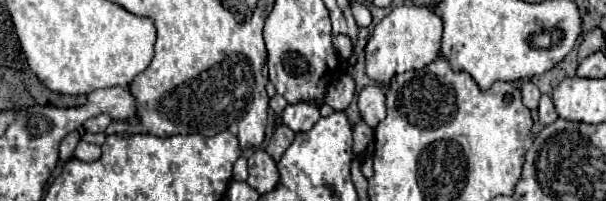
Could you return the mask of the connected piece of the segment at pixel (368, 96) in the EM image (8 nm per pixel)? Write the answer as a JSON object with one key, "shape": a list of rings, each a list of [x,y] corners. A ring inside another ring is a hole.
{"shape":[[[367,85],[357,95],[357,107],[361,119],[375,129],[379,121],[385,119],[385,91],[379,85]]]}

